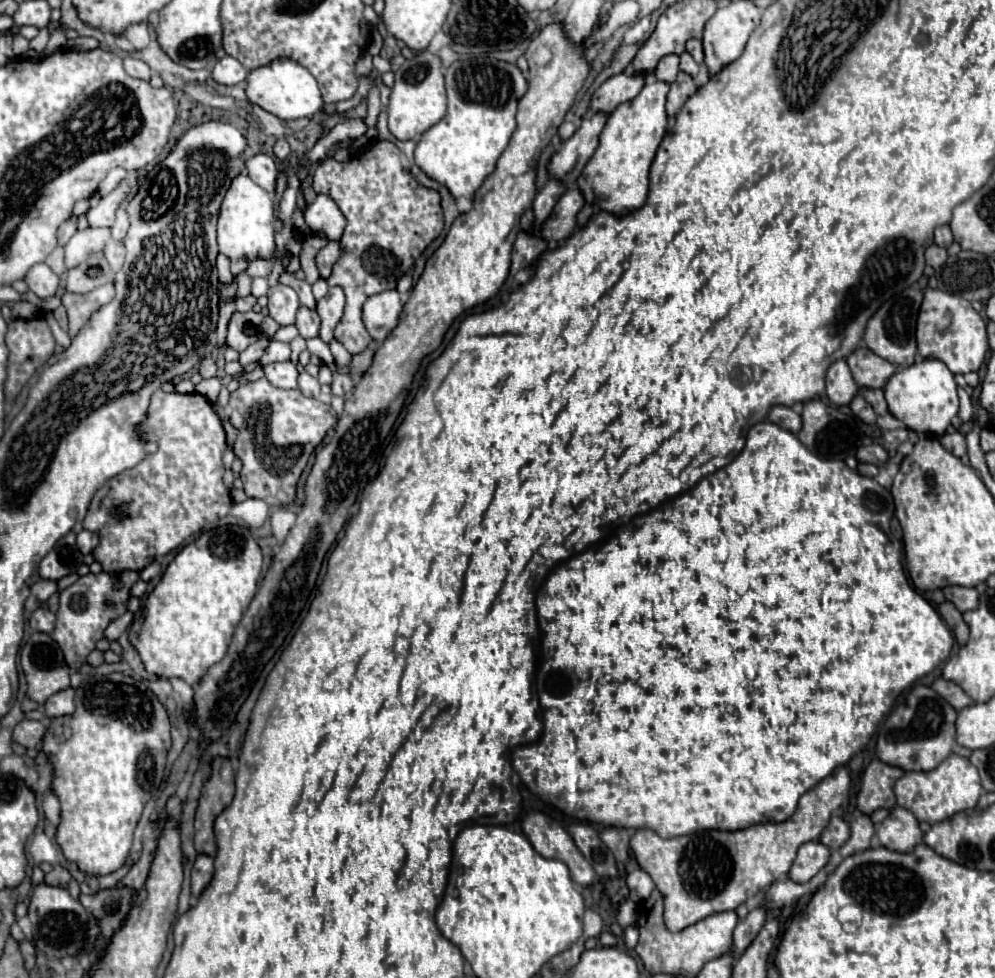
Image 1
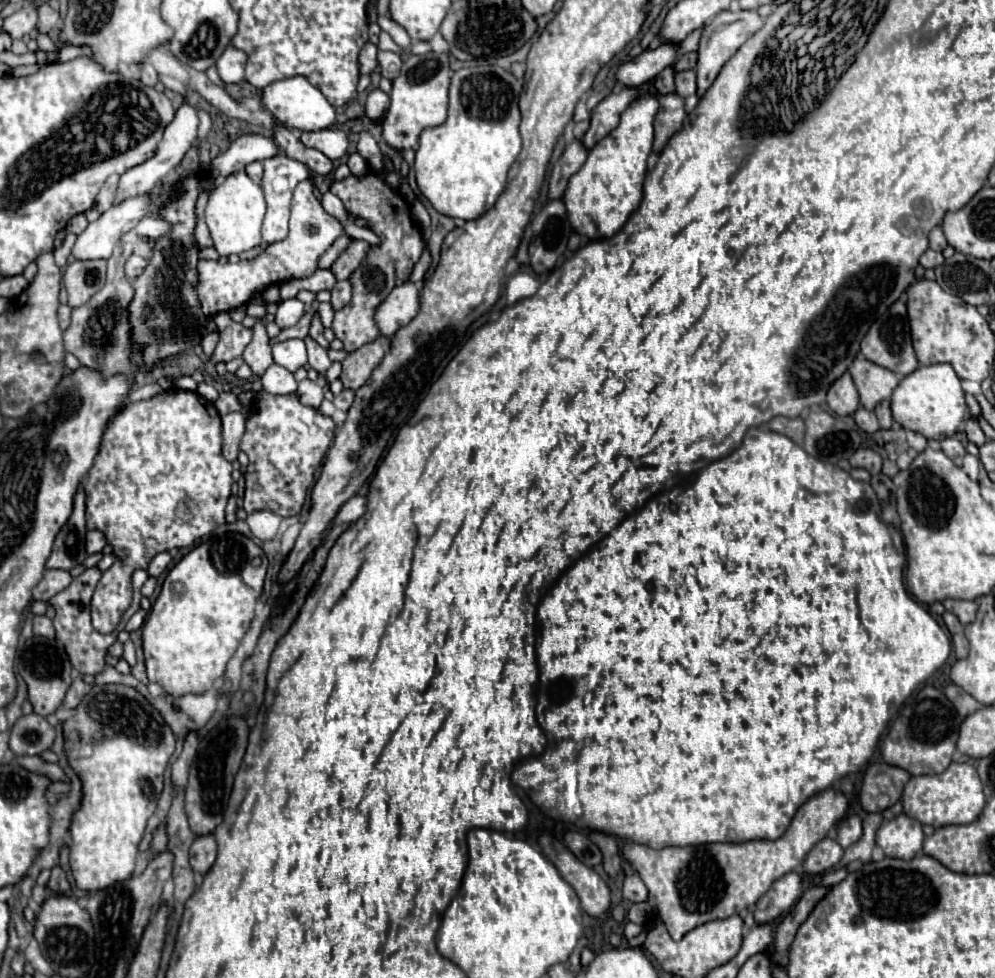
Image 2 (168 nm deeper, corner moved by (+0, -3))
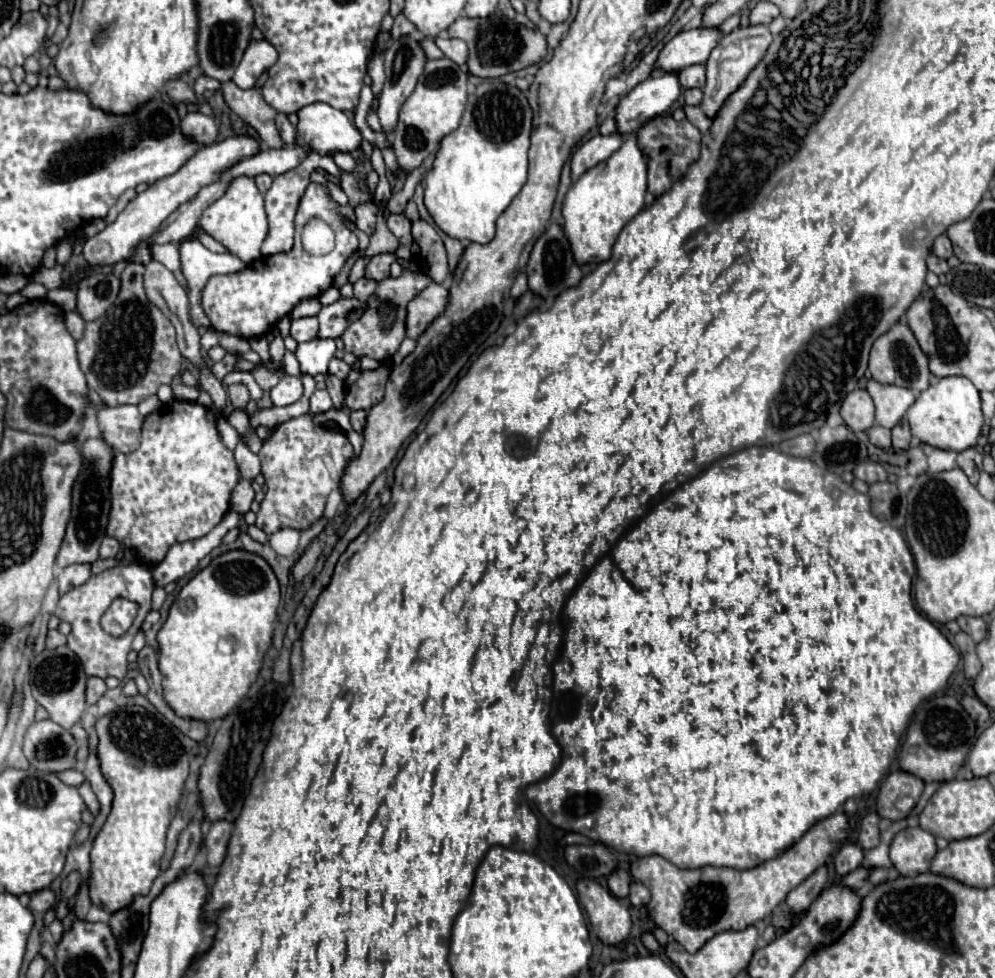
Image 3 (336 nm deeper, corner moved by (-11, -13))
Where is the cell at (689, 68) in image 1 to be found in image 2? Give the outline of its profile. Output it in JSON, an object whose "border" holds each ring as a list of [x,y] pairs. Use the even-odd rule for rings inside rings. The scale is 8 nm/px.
{"border":[[[694,70],[676,72],[676,92],[682,98],[686,98],[690,94],[696,94],[696,74],[694,74]]]}

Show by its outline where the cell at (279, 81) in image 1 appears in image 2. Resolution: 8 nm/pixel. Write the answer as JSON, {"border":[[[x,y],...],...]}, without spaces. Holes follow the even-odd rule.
{"border":[[[292,76],[292,78],[284,78],[284,80],[268,84],[262,90],[260,102],[278,122],[286,124],[288,128],[296,128],[296,130],[332,128],[334,120],[336,120],[334,108],[328,104],[328,100],[322,96],[322,92],[316,86],[312,86],[304,76]]]}

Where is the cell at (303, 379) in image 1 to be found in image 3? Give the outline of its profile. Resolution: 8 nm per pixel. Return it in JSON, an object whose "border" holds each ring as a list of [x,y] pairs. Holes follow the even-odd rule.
{"border":[[[315,390],[311,396],[311,414],[319,414],[319,412],[327,412],[333,408],[331,396],[327,390]]]}

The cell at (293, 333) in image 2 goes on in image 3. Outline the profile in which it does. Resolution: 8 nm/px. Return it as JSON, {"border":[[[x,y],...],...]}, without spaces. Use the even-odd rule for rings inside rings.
{"border":[[[341,298],[335,304],[321,308],[321,312],[317,314],[319,338],[339,338],[349,324],[361,318],[365,310],[367,304],[359,302],[357,298]]]}

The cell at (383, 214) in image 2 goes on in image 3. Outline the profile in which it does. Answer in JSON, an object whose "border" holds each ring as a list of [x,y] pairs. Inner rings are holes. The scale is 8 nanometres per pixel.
{"border":[[[403,270],[403,274],[399,278],[387,278],[387,280],[381,280],[379,286],[377,286],[377,292],[369,298],[369,308],[367,312],[361,316],[361,320],[357,324],[351,324],[345,334],[341,336],[343,344],[345,344],[345,350],[355,354],[357,358],[361,356],[369,356],[369,358],[375,358],[379,362],[391,358],[401,340],[405,338],[405,318],[407,318],[407,304],[421,294],[423,288],[429,286],[429,278],[423,274],[423,272],[409,272],[409,270]]]}

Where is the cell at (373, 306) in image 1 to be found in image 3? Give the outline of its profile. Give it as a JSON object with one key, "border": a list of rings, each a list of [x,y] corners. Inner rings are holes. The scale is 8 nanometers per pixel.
{"border":[[[431,282],[413,304],[409,304],[409,316],[407,316],[407,336],[419,338],[425,328],[439,318],[449,304],[449,290],[443,288],[437,282]]]}

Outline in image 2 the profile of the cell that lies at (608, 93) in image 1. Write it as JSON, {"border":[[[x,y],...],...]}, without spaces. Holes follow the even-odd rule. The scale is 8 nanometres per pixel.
{"border":[[[660,44],[656,50],[646,50],[630,62],[622,64],[616,72],[616,82],[626,88],[640,88],[654,80],[666,66],[676,60],[676,44]]]}

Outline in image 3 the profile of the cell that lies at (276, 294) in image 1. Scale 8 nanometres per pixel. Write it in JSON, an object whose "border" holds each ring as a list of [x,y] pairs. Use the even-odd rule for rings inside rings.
{"border":[[[311,316],[311,318],[299,318],[299,320],[291,322],[291,336],[297,342],[313,340],[313,338],[317,338],[317,332],[319,332],[319,322],[317,322],[315,316]]]}

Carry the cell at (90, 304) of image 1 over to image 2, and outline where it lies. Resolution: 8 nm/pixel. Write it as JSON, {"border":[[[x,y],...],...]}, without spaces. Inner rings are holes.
{"border":[[[140,220],[128,234],[124,234],[114,250],[114,254],[108,258],[108,280],[106,286],[92,296],[90,302],[84,306],[72,308],[72,324],[64,332],[64,348],[72,352],[84,366],[98,368],[104,374],[116,374],[118,370],[130,370],[130,324],[126,306],[130,304],[130,298],[134,296],[130,280],[124,276],[124,262],[132,252],[144,252],[152,254],[152,242],[162,236],[168,230],[166,222],[162,220]],[[142,236],[150,236],[150,242],[144,242]]]}

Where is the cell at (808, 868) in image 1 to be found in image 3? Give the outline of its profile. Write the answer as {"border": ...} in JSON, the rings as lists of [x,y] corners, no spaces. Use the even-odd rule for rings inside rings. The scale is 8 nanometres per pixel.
{"border":[[[843,844],[835,854],[833,862],[835,862],[837,874],[845,876],[853,872],[853,868],[857,868],[859,862],[863,862],[863,848],[859,844]]]}

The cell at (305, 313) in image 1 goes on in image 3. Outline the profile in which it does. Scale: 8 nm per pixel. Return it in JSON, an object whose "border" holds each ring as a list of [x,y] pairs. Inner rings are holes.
{"border":[[[327,376],[327,392],[331,394],[331,398],[333,398],[333,406],[337,408],[337,410],[341,410],[343,408],[343,400],[345,400],[345,382],[343,380],[339,380],[337,376]]]}

